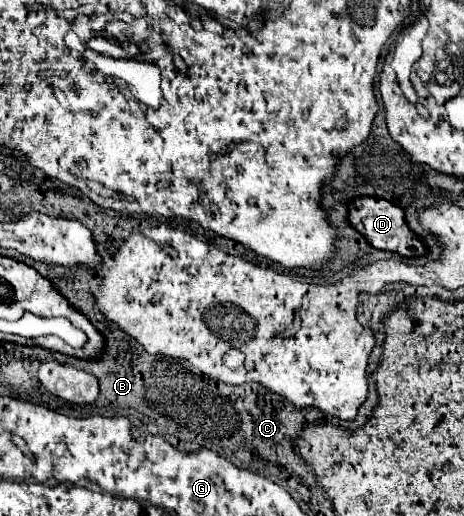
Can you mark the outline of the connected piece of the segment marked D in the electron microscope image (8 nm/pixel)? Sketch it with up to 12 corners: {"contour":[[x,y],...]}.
{"contour":[[357,197],[347,221],[375,249],[427,253],[403,209]]}

